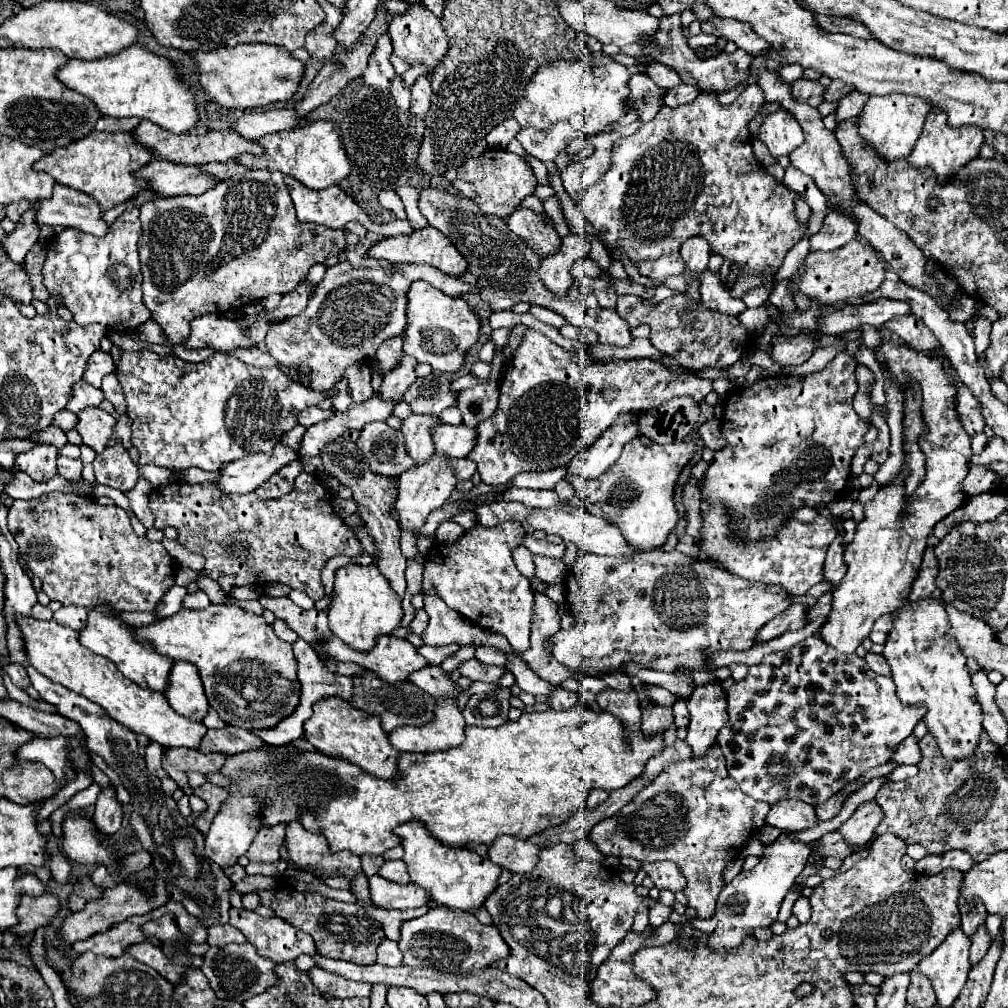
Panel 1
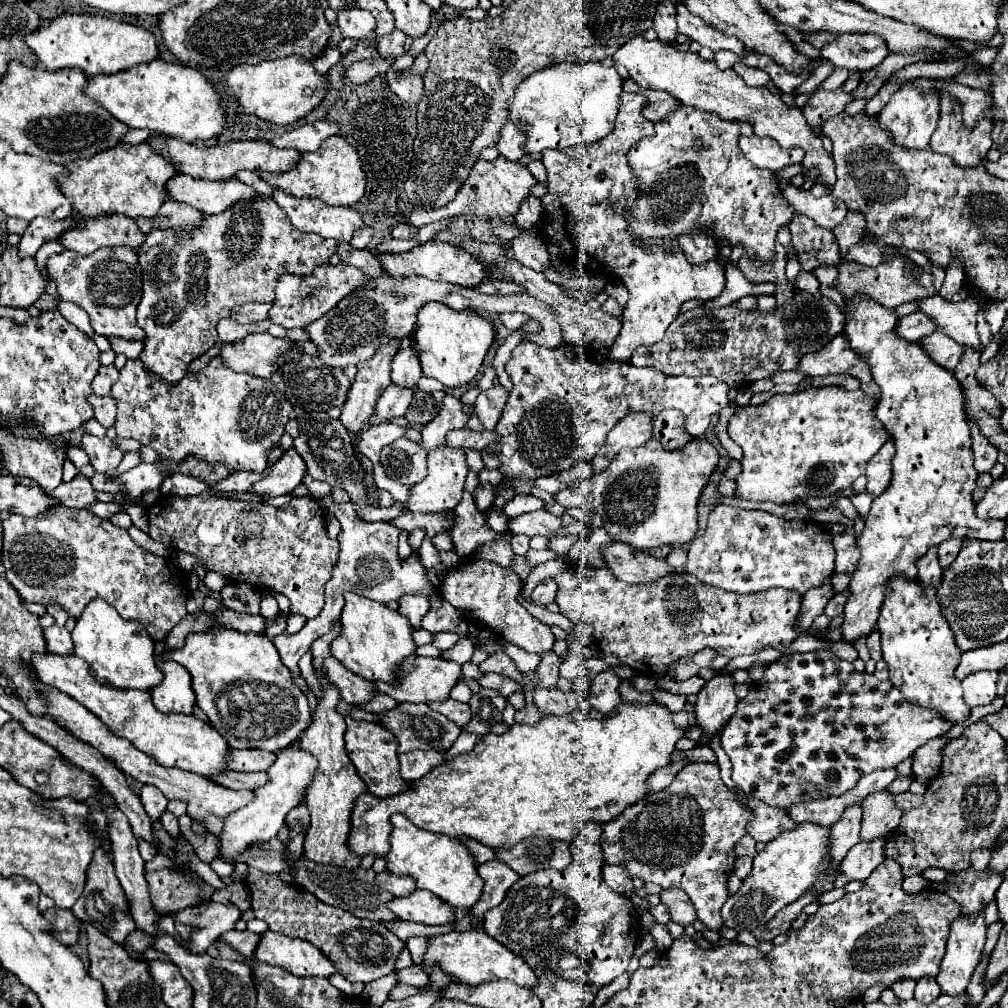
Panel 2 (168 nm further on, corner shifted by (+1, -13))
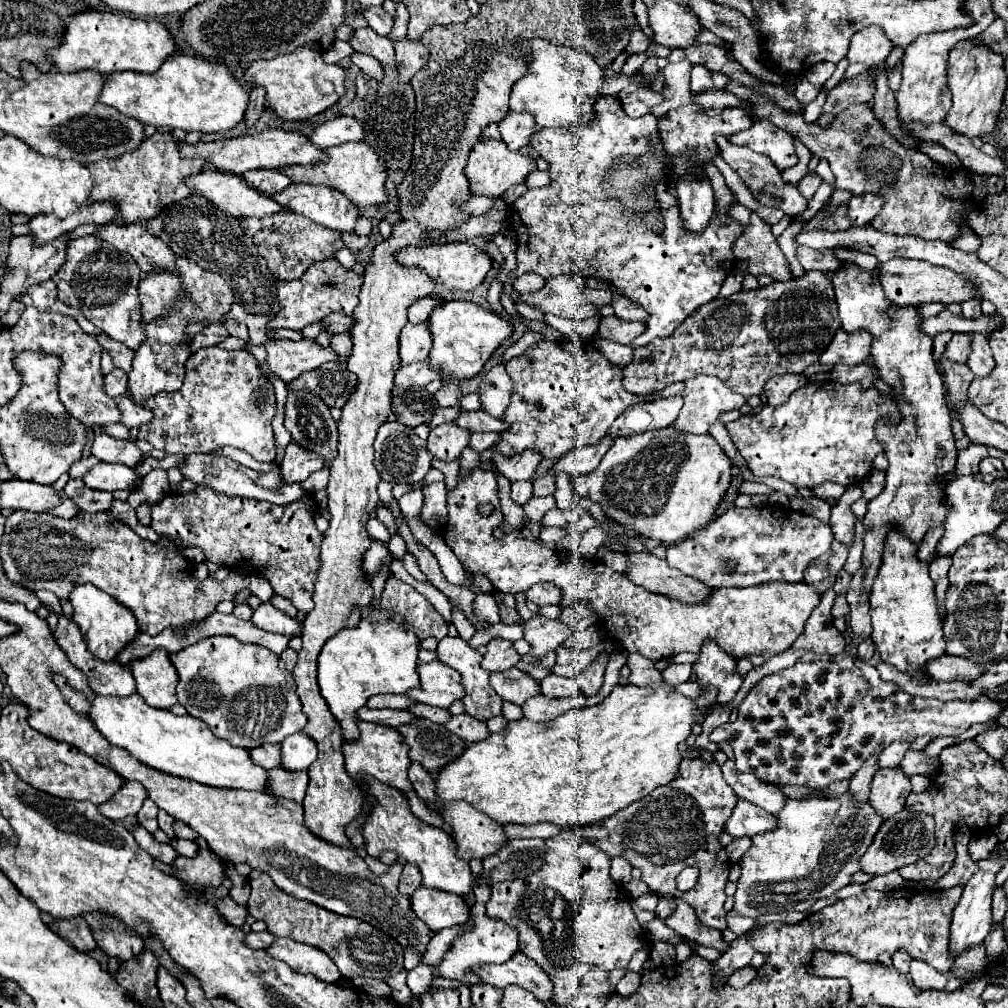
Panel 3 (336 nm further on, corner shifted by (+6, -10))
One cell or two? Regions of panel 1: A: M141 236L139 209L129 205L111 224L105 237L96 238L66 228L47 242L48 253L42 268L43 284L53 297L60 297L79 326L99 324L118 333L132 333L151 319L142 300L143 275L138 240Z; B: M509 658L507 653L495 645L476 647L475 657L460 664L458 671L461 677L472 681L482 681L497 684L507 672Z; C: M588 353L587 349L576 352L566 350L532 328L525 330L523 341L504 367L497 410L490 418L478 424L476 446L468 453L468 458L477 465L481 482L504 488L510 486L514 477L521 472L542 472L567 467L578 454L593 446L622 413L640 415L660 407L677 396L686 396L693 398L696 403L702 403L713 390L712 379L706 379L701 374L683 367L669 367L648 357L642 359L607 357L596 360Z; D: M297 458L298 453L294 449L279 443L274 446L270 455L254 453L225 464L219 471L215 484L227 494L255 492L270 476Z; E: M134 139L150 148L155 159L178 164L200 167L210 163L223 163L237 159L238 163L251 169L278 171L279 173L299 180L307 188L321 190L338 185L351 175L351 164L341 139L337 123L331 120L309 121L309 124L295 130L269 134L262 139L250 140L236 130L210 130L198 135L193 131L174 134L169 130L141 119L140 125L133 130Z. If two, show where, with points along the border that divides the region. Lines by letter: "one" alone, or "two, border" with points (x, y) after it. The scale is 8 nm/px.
A: one
B: two, border (474, 657), (484, 663), (506, 666)
C: one
D: one
E: two, border (259, 141), (263, 148), (259, 155), (245, 152), (236, 158)

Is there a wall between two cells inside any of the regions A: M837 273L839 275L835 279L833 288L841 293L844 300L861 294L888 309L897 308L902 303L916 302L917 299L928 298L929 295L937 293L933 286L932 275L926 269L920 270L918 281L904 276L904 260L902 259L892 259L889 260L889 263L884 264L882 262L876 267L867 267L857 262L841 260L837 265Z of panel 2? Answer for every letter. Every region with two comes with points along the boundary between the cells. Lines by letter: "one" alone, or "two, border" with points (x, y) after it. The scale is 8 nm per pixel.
A: one

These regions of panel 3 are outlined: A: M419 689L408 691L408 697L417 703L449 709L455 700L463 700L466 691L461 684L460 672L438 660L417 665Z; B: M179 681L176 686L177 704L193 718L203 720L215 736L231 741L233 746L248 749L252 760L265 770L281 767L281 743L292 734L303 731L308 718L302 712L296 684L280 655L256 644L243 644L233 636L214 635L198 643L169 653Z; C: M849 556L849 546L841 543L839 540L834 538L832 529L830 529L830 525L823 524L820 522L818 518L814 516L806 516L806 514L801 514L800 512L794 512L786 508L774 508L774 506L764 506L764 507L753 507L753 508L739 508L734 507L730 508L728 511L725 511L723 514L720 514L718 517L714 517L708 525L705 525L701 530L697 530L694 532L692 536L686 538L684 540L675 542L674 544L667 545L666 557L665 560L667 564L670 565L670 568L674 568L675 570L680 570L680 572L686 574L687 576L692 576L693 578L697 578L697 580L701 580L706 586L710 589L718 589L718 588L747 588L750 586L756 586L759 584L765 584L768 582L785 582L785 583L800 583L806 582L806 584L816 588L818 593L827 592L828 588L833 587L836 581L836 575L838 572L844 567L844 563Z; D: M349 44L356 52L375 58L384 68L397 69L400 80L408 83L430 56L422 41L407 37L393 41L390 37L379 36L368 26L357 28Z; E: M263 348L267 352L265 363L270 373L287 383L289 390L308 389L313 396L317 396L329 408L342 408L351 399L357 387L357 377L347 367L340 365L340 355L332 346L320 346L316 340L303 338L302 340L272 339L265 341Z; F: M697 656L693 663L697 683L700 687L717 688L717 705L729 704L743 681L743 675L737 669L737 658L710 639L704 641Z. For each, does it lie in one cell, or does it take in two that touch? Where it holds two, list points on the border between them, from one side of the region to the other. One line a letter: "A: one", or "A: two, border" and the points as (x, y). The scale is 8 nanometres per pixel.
A: one
B: two, border (280, 743), (263, 743), (249, 750)
C: two, border (834, 538), (830, 546), (807, 566), (803, 572), (803, 580)
D: two, border (393, 41), (394, 57), (398, 69)
E: two, border (339, 363), (328, 361), (315, 369), (305, 371), (287, 383)
F: one

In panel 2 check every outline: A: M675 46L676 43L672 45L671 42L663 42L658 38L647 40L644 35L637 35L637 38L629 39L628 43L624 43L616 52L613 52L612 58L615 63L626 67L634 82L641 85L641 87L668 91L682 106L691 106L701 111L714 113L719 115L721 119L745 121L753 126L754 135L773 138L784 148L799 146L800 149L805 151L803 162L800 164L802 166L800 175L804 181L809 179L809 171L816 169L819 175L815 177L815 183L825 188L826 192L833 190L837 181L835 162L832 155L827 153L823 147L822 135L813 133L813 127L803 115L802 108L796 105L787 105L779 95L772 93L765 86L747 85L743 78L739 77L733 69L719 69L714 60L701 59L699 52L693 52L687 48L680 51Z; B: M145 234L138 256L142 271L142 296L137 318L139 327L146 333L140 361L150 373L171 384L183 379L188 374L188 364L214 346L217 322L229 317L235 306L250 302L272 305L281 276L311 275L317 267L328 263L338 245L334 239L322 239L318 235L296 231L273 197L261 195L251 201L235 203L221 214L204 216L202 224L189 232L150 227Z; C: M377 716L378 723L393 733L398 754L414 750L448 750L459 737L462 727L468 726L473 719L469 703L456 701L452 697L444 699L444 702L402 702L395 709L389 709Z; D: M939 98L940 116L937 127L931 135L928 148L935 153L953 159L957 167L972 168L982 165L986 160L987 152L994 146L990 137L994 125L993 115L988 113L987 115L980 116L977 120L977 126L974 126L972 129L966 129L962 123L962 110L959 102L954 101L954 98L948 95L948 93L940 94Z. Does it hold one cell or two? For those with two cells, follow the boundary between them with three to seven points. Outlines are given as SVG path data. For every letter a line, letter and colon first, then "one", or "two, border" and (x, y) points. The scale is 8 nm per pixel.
A: one
B: one
C: two, border (428, 703), (433, 710), (437, 710), (461, 728)
D: one

